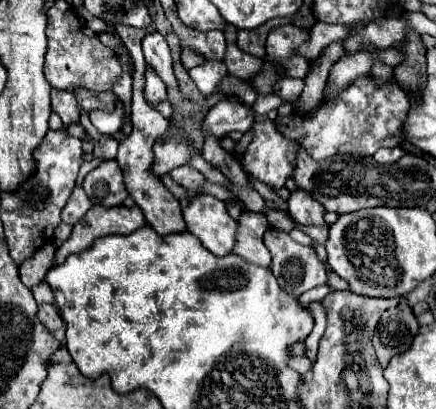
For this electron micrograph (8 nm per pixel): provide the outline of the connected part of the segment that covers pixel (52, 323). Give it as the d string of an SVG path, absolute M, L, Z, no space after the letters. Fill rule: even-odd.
M39 305L39 321L49 329L49 331L57 331L63 321L61 321L61 315L59 315L59 309L55 305Z

